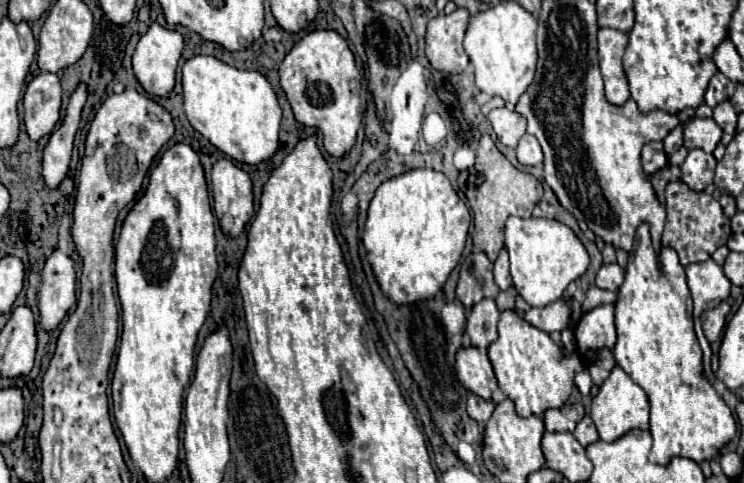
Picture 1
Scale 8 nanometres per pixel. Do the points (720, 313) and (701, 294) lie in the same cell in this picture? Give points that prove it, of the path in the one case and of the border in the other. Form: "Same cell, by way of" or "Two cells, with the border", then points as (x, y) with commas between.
Two cells, with the border (711, 344), (706, 339), (704, 331), (702, 331), (700, 315), (708, 309), (714, 309), (722, 301), (727, 301)

